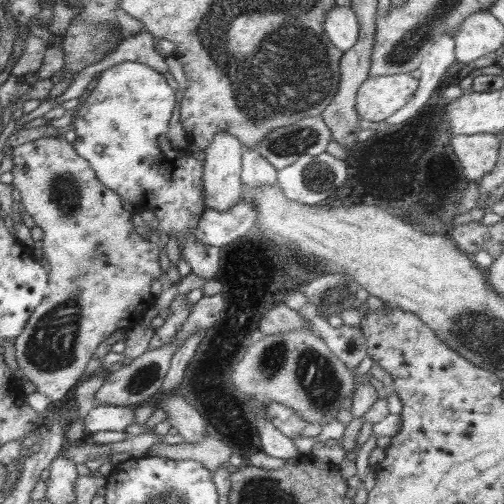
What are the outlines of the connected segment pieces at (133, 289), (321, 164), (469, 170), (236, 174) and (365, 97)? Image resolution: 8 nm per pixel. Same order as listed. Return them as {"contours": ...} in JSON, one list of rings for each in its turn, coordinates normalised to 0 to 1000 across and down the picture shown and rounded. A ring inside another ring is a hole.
{"contours":[[[[99,270],[83,272],[67,280],[52,282],[38,292],[24,298],[26,335],[22,337],[26,359],[22,363],[44,389],[48,411],[44,417],[52,419],[56,429],[67,435],[71,450],[81,452],[87,458],[87,502],[89,514],[99,526],[99,544],[95,544],[95,581],[83,593],[83,599],[63,617],[60,631],[52,637],[52,649],[44,655],[44,661],[32,675],[32,714],[36,730],[42,732],[52,746],[54,758],[63,756],[71,764],[71,776],[91,784],[103,802],[123,794],[141,770],[149,770],[155,750],[169,742],[167,734],[175,726],[175,716],[183,710],[183,704],[192,694],[194,687],[210,677],[222,661],[240,651],[262,653],[266,647],[278,645],[286,635],[290,617],[306,603],[308,589],[298,575],[302,575],[302,560],[310,556],[323,556],[327,546],[317,530],[317,500],[312,484],[296,480],[292,464],[274,464],[270,460],[270,448],[260,440],[260,429],[264,423],[246,417],[244,399],[226,377],[210,371],[190,351],[187,335],[181,325],[165,315],[151,296],[145,292],[145,284],[131,280],[127,270]]],[[[641,302],[631,310],[603,306],[591,317],[550,341],[548,365],[563,381],[563,387],[585,401],[609,409],[635,407],[659,387],[673,369],[679,369],[690,353],[690,323],[685,317],[663,312],[659,306]]],[[[905,266],[893,286],[913,319],[915,345],[929,357],[946,359],[984,329],[992,290],[980,266]]],[[[437,260],[421,272],[409,296],[403,337],[403,373],[409,379],[405,403],[421,417],[448,421],[478,399],[480,306],[488,290],[472,272],[448,260]]],[[[813,145],[732,151],[710,175],[706,222],[710,234],[754,242],[810,206],[829,179],[829,157]]]]}

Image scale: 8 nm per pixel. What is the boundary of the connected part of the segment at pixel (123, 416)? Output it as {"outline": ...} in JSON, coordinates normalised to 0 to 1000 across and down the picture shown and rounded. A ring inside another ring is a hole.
{"outline":[[[194,804],[165,829],[169,851],[181,859],[202,853],[246,857],[270,833],[268,810],[270,806]]]}

